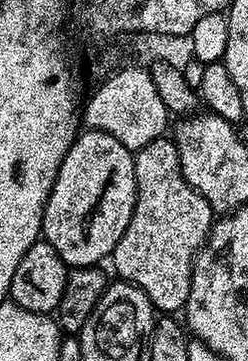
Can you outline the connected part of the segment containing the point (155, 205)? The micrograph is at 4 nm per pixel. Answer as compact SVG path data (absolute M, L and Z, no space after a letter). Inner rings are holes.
M167 136L135 150L134 179L134 211L122 239L112 248L110 264L116 268L115 276L119 280L137 285L147 295L153 310L176 315L183 310L190 295L192 264L212 230L214 214L210 203L186 183L175 140Z

